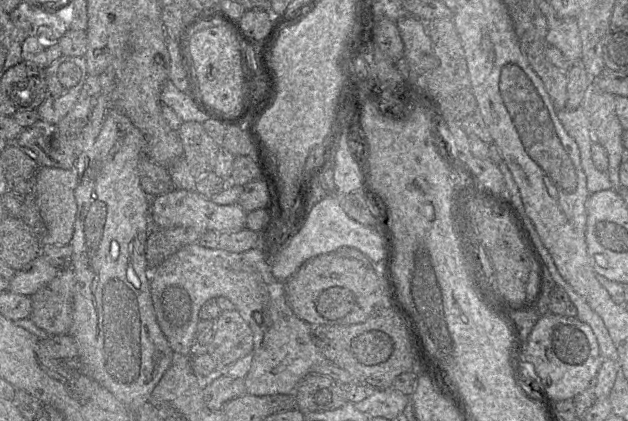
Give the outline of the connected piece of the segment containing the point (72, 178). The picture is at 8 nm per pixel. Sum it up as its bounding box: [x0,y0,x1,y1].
[32,167,78,244]

